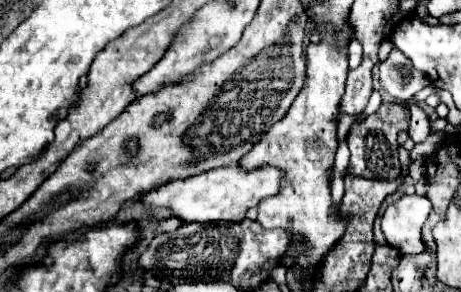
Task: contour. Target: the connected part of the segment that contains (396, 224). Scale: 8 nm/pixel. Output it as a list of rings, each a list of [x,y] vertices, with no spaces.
[[[403,195],[397,203],[389,205],[381,219],[387,243],[399,253],[421,253],[421,227],[425,225],[429,211],[429,199],[419,195]]]

